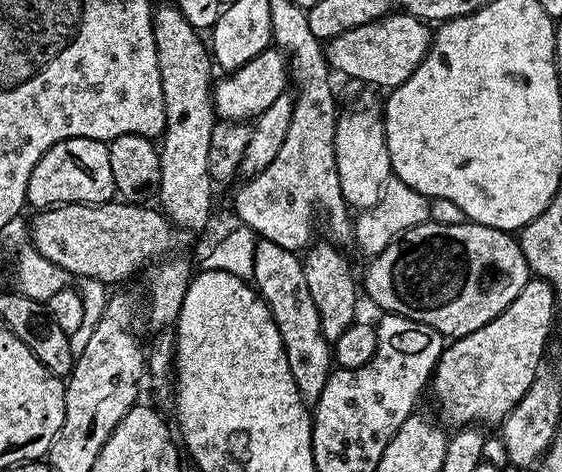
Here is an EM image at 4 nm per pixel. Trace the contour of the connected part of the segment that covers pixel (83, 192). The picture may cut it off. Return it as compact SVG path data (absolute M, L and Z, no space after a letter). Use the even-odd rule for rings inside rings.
M71 138L51 146L51 150L35 162L25 199L30 205L34 204L34 209L44 210L58 204L107 204L116 192L115 178L111 178L108 143L91 138Z

